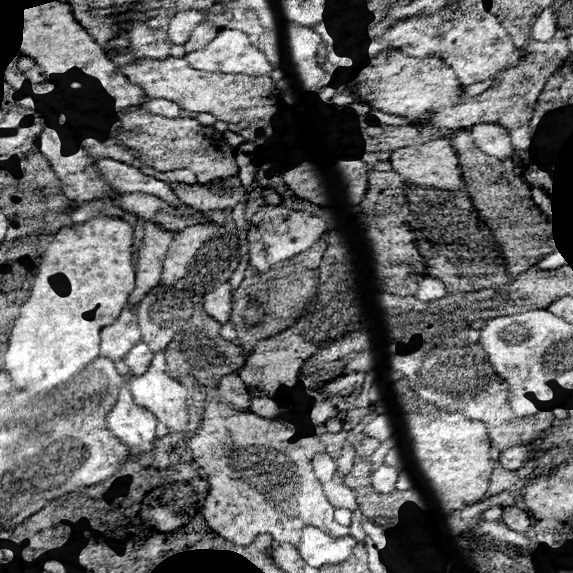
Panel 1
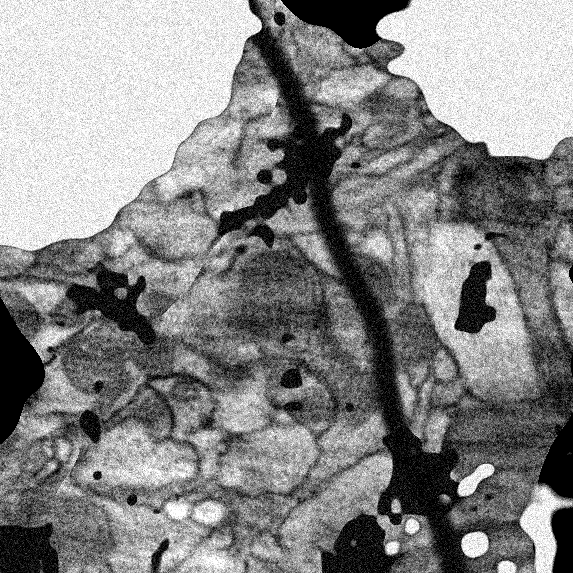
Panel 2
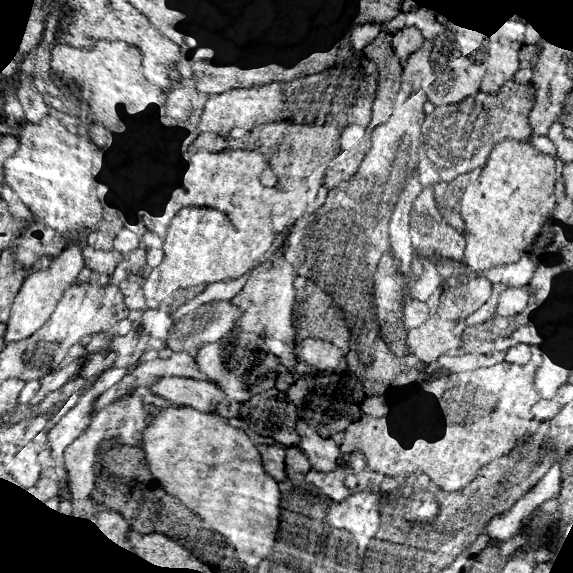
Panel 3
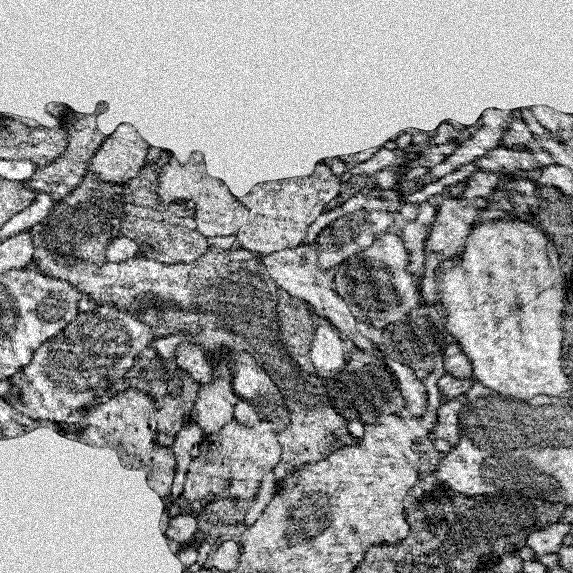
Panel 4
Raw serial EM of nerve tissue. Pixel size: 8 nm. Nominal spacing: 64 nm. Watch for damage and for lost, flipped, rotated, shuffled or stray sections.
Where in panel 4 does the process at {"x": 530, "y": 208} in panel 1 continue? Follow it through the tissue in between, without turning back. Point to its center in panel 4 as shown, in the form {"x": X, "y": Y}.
{"x": 86, "y": 127}

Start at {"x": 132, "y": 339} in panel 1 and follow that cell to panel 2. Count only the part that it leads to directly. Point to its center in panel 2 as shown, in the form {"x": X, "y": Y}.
{"x": 444, "y": 368}

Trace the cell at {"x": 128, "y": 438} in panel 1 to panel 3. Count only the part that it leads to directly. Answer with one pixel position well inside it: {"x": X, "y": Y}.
{"x": 333, "y": 483}

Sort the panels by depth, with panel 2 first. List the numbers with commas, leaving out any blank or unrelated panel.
2, 4, 3, 1

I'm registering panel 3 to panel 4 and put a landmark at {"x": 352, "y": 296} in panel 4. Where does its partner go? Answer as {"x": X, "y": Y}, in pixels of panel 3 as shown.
{"x": 258, "y": 350}

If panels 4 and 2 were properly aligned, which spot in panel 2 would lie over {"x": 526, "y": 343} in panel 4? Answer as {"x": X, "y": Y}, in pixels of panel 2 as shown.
{"x": 500, "y": 347}

